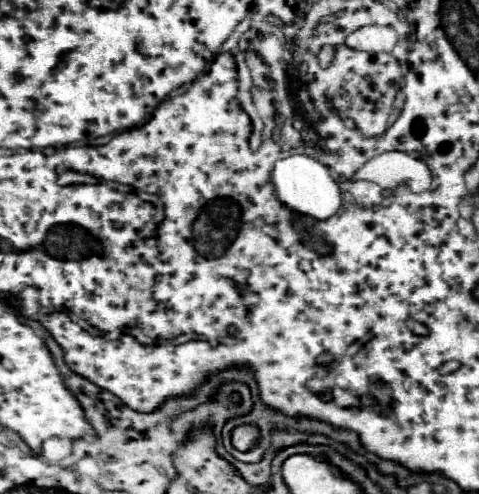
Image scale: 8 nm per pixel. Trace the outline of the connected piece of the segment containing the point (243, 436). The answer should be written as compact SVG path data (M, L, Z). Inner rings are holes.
M242 424L242 426L236 426L236 428L230 432L232 446L234 446L236 450L240 450L240 452L252 450L258 438L260 438L260 428L254 426L254 424Z

